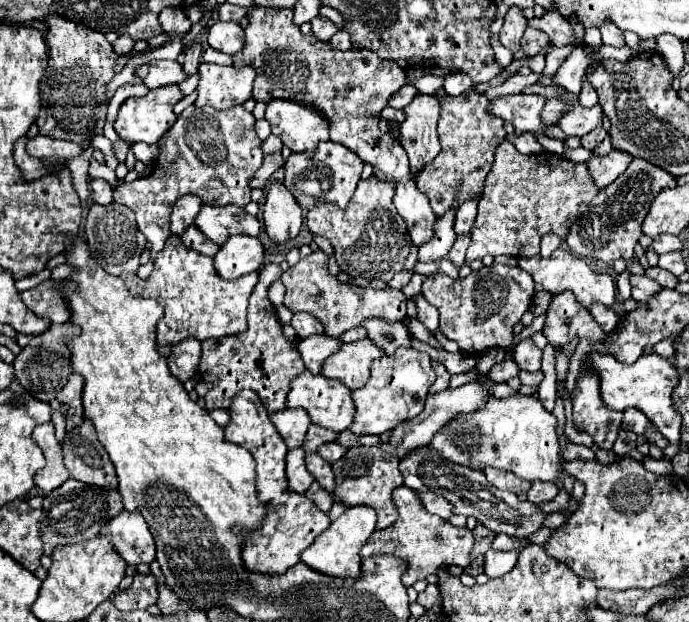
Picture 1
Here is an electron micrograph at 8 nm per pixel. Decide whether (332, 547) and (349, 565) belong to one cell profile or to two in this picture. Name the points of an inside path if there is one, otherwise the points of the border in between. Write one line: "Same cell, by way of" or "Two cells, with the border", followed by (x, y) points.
Same cell, by way of (339, 555)

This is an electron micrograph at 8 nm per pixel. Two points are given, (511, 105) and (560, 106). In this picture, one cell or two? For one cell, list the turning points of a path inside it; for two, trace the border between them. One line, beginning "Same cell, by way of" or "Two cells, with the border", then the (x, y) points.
Two cells, with the border (546, 100), (545, 106), (542, 108), (541, 111), (541, 115), (542, 120), (544, 120), (544, 124), (547, 125)

